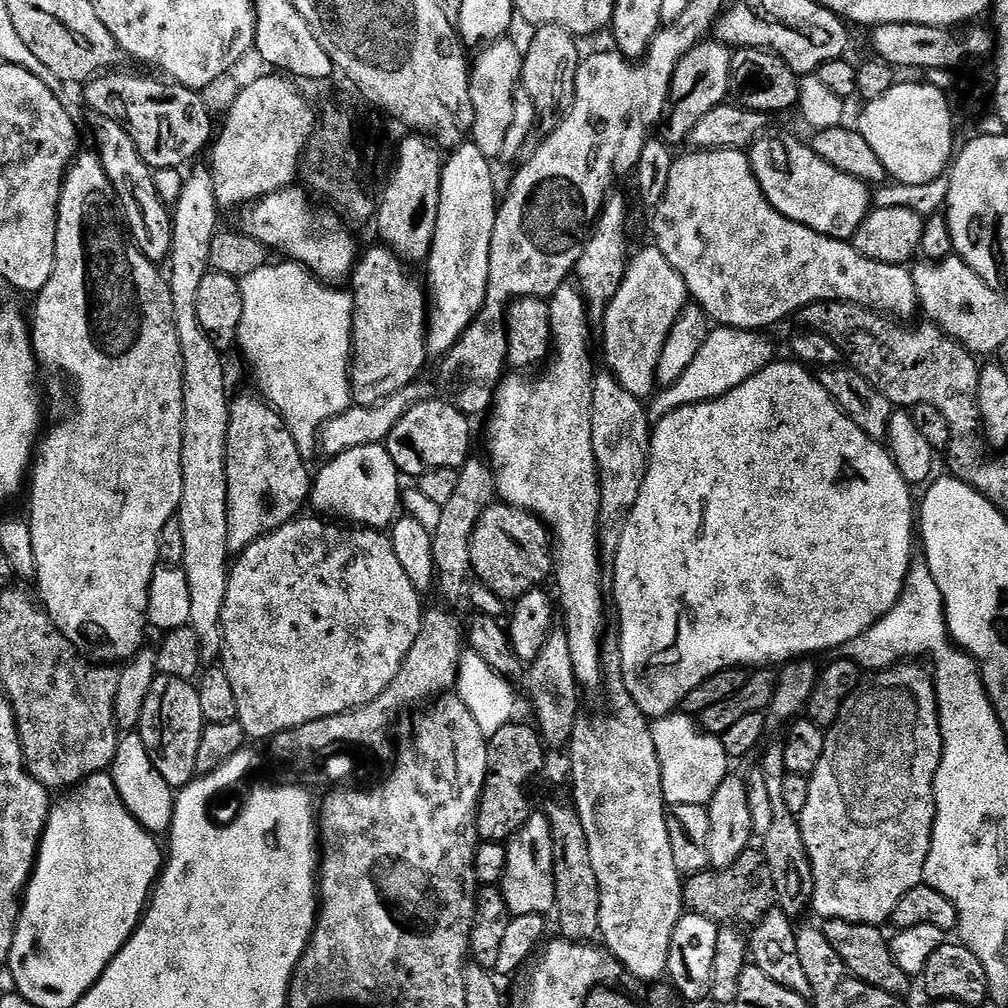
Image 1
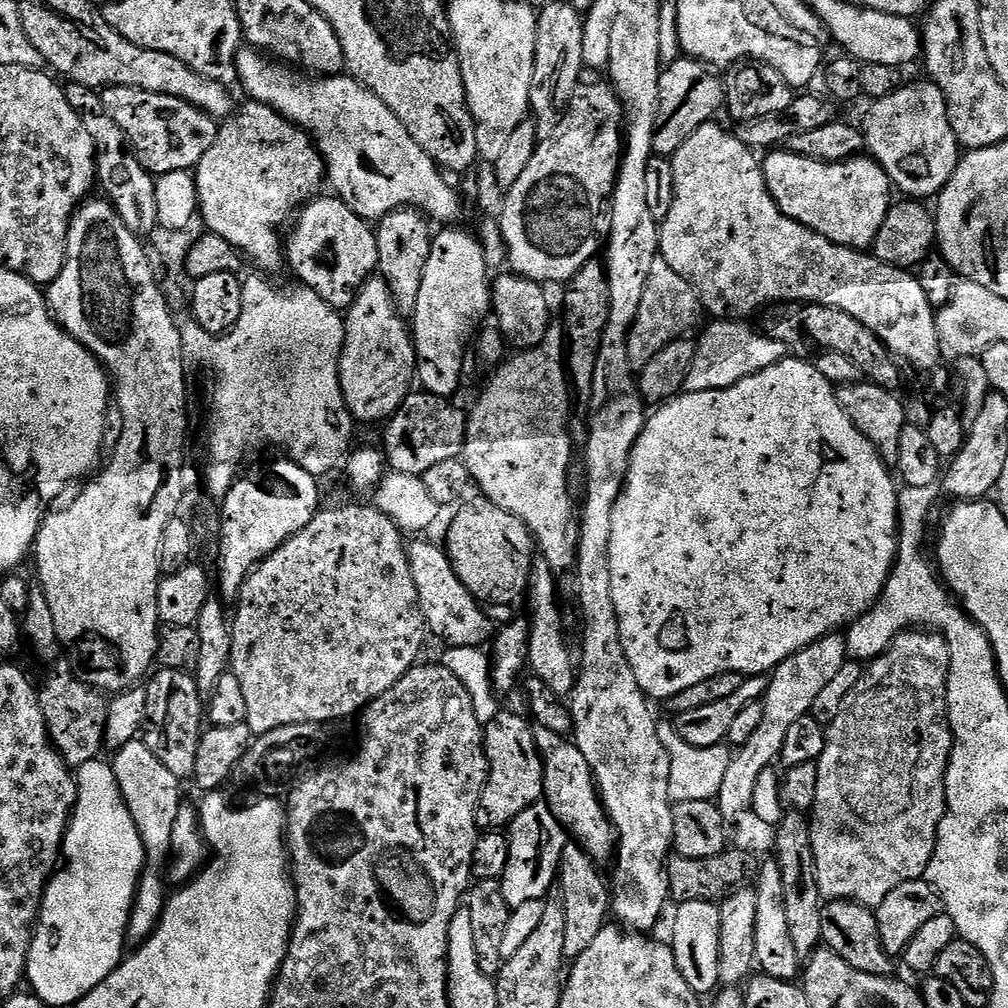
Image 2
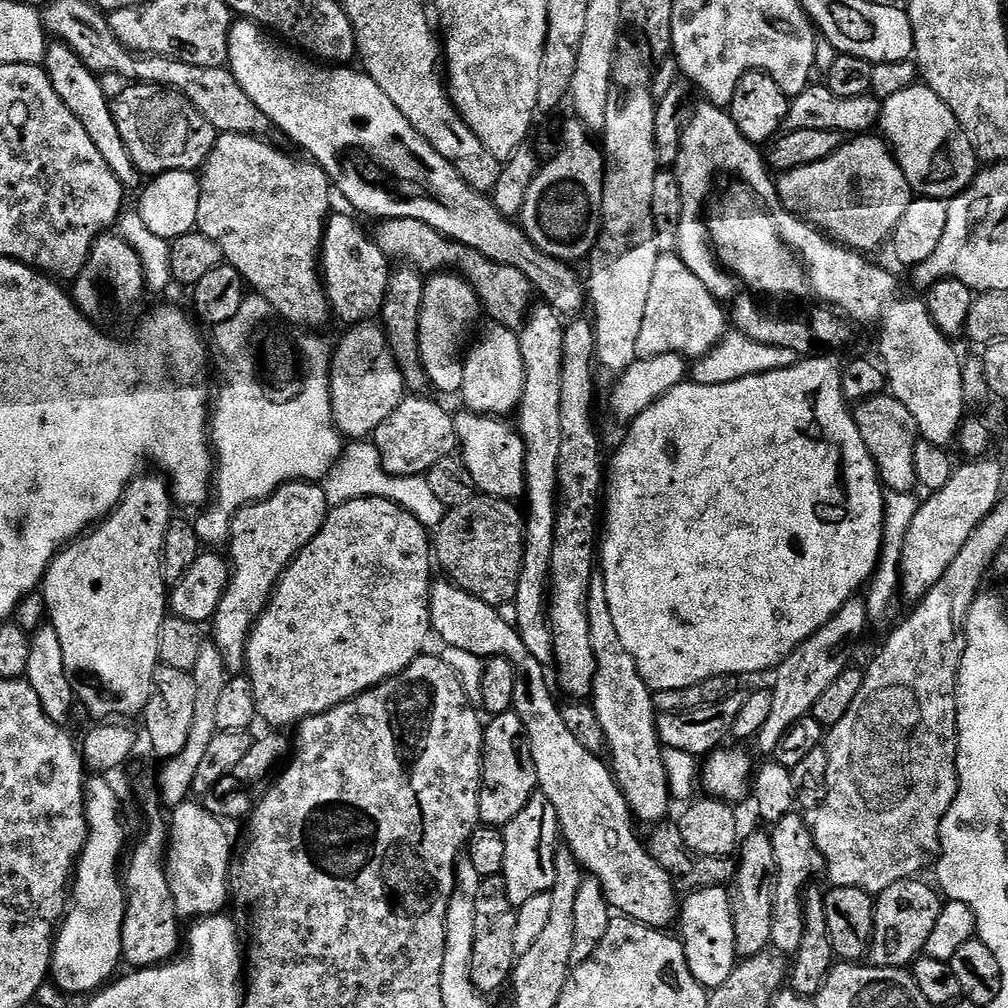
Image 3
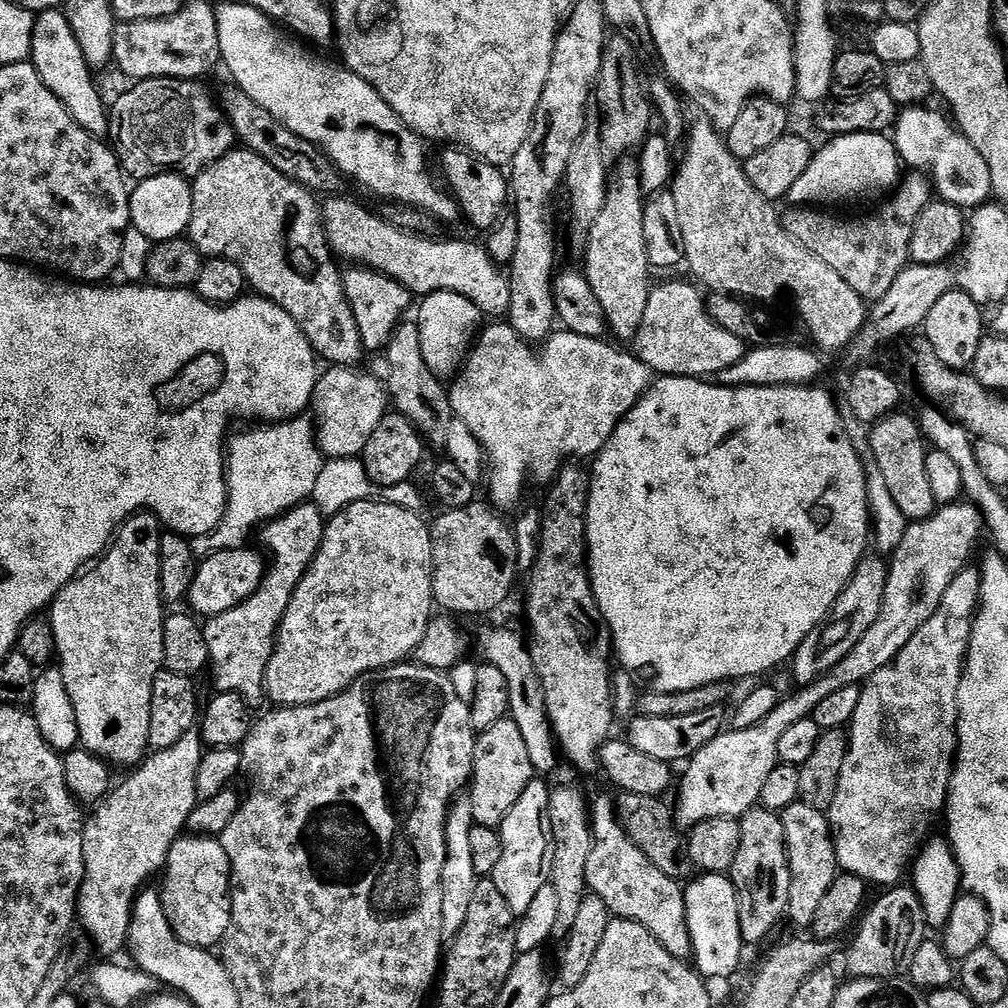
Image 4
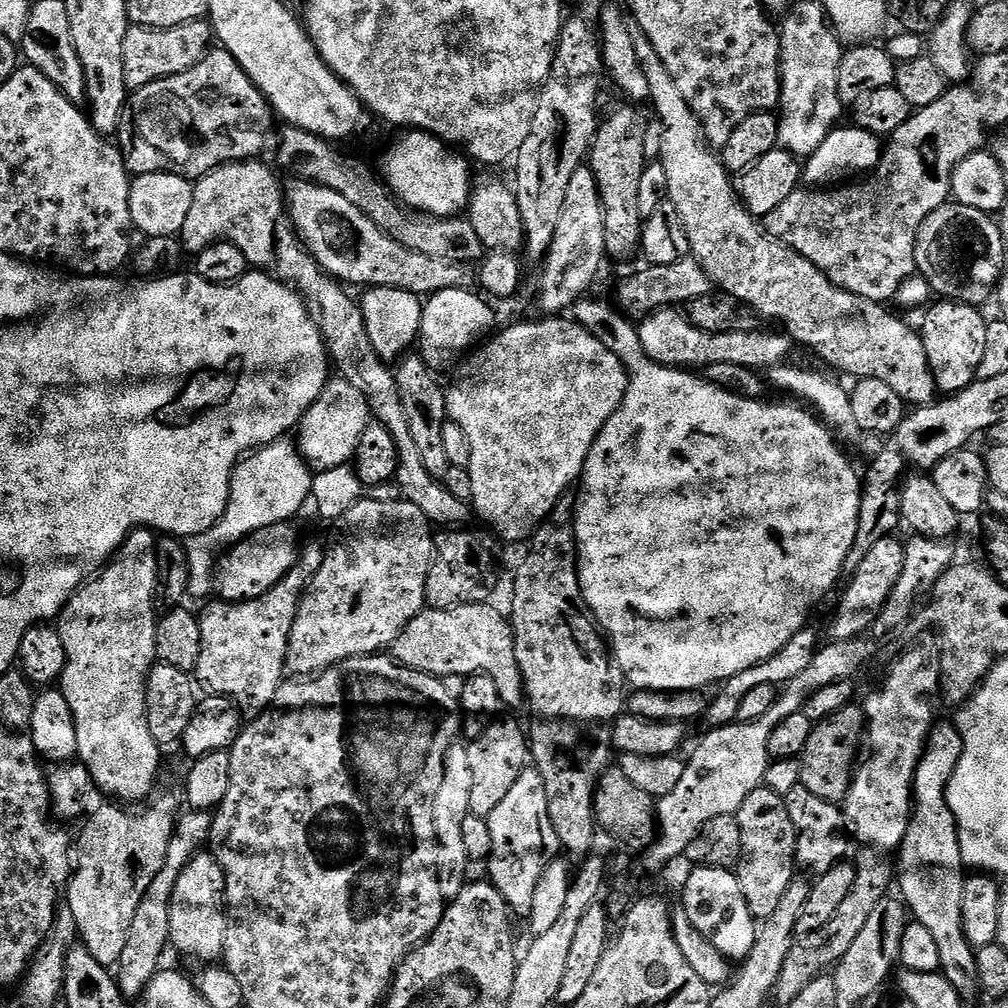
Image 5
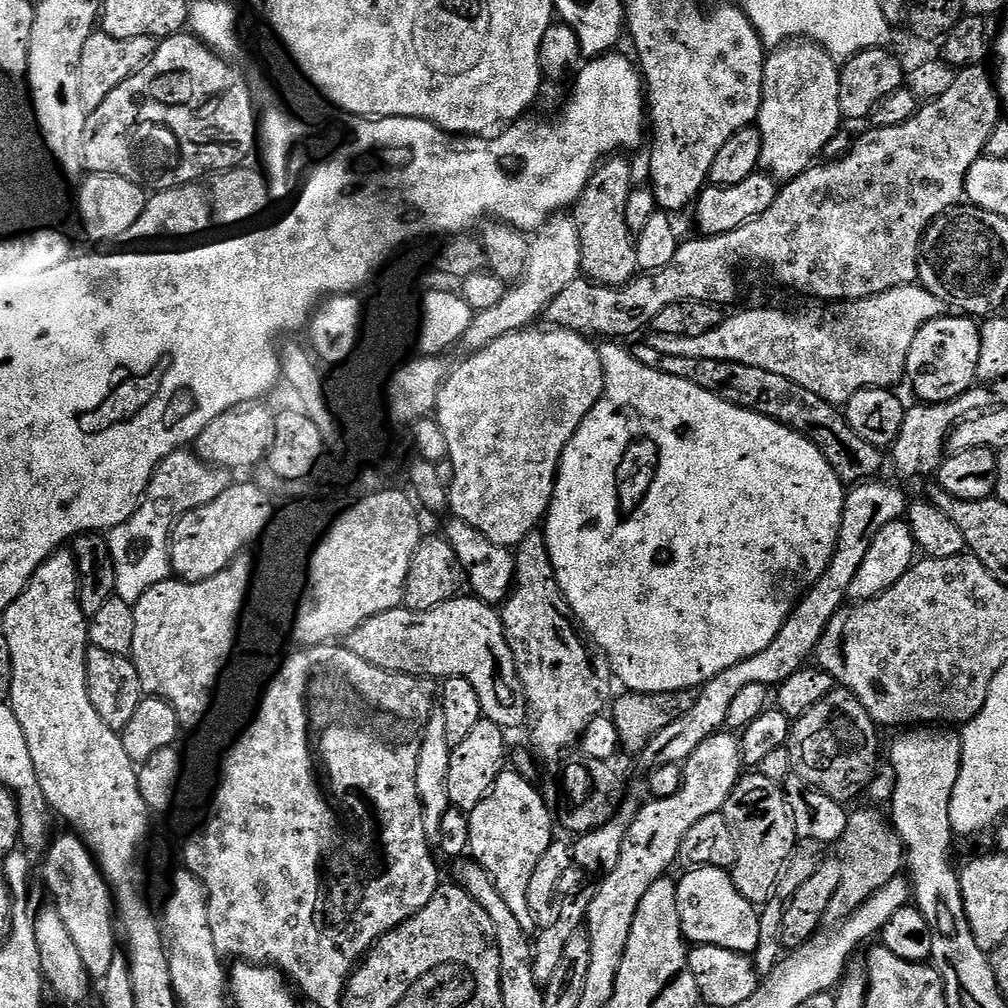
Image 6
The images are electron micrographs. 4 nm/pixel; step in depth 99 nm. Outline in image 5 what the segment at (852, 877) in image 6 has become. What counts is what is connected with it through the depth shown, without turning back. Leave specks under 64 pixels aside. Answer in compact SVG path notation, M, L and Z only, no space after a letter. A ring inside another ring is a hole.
M864 846L859 851L860 853L854 857L856 866L854 886L848 897L842 902L842 906L838 908L838 914L834 914L834 918L830 918L830 922L826 922L826 926L822 930L809 936L800 936L793 943L790 954L786 954L786 962L782 962L782 974L779 982L776 983L774 993L774 1000L777 1000L780 1006L794 1002L794 998L798 994L802 994L802 990L806 990L806 986L810 986L810 982L814 982L814 978L835 969L842 954L846 954L846 950L850 950L854 938L858 938L859 932L866 927L866 921L870 919L870 913L874 911L874 906L878 906L878 902L882 902L889 895L888 887L891 884L893 887L894 884L893 861L891 864L884 857L887 855L883 851L874 848Z

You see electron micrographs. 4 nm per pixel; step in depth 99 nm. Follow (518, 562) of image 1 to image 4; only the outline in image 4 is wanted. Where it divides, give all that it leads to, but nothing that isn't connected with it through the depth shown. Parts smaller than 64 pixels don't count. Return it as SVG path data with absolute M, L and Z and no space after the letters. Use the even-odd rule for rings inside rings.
M474 502L470 506L449 508L441 511L436 521L431 521L432 530L432 599L440 604L445 613L465 612L468 616L480 616L483 612L492 612L508 600L512 587L516 584L518 569L516 559L516 539L512 528L503 520L501 513L491 503Z

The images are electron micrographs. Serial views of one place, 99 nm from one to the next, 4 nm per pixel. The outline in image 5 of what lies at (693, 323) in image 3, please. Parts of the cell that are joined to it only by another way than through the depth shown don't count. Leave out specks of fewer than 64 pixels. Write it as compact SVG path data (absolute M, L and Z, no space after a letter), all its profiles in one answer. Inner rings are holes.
M680 310L653 312L639 325L640 341L646 354L657 364L669 366L707 366L714 363L736 363L738 366L767 370L789 359L788 351L794 348L787 335L776 332L704 332L688 321Z

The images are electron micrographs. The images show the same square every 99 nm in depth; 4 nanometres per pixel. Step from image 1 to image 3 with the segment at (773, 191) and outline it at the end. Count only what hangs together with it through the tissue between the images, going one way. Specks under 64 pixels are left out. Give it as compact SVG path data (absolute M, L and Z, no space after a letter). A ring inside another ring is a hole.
M864 134L841 143L840 149L822 162L795 168L778 180L778 200L792 215L827 234L835 243L861 254L872 254L889 243L914 193L883 139Z

